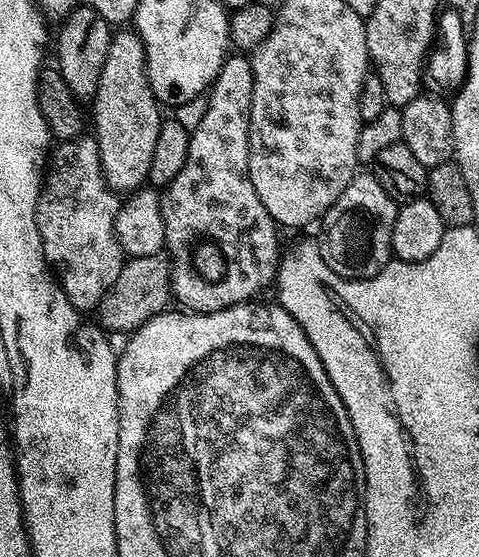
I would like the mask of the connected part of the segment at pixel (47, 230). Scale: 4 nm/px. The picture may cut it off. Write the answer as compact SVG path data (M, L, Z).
M82 134L73 140L62 140L52 149L47 160L41 193L37 199L37 225L39 238L43 242L45 261L53 269L62 290L76 308L96 309L107 290L111 290L115 278L119 278L119 270L125 265L127 257L121 251L115 234L115 218L120 208L121 200L118 193L105 182L99 146L92 135Z

